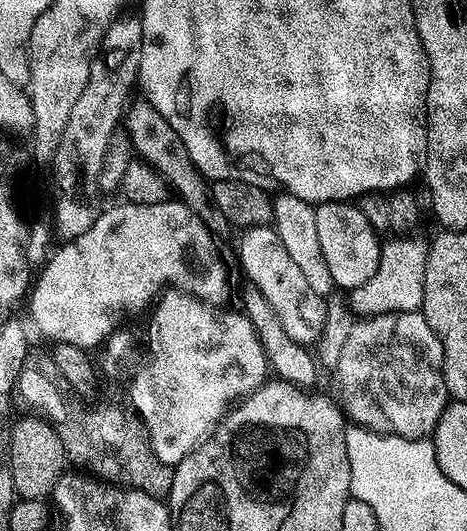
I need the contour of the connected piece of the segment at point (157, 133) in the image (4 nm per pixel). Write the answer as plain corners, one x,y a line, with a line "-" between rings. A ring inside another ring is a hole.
145,103
131,104
128,109
128,132
135,154
154,166
171,190
203,220
213,234
219,235
228,229
228,222
224,219
224,215
213,203
207,178
203,177
202,172
192,163
192,159
188,155
188,147
184,147
184,143
180,143
180,135
176,135
176,131
172,131
168,119
164,119
164,115
160,115
160,111
156,111
156,107

